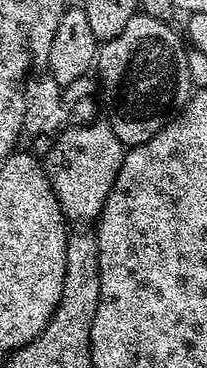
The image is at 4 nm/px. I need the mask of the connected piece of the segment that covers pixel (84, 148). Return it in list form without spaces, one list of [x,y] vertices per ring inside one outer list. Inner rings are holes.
[[[102,118],[88,124],[67,127],[54,142],[50,153],[44,156],[44,167],[62,212],[70,222],[97,221],[116,182],[116,174],[122,165],[124,145],[116,138],[110,123]]]

